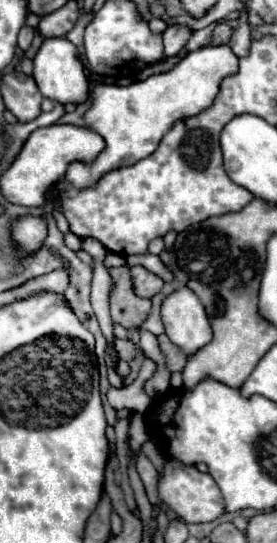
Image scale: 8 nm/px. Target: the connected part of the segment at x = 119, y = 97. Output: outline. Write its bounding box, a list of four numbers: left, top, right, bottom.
[44,45,238,209]

